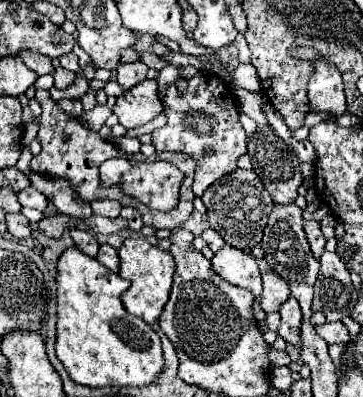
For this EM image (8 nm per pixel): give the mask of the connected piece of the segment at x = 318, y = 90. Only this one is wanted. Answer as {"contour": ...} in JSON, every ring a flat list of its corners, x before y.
{"contour":[[295,49,297,59,319,59,309,81,309,113,347,113,347,99,343,93,343,81,337,67,317,57,313,49]]}

